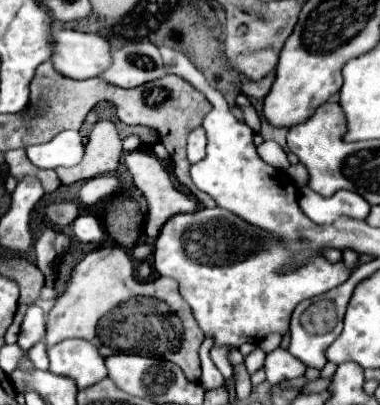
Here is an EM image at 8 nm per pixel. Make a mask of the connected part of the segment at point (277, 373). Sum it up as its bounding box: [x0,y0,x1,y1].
[265,349,307,385]

